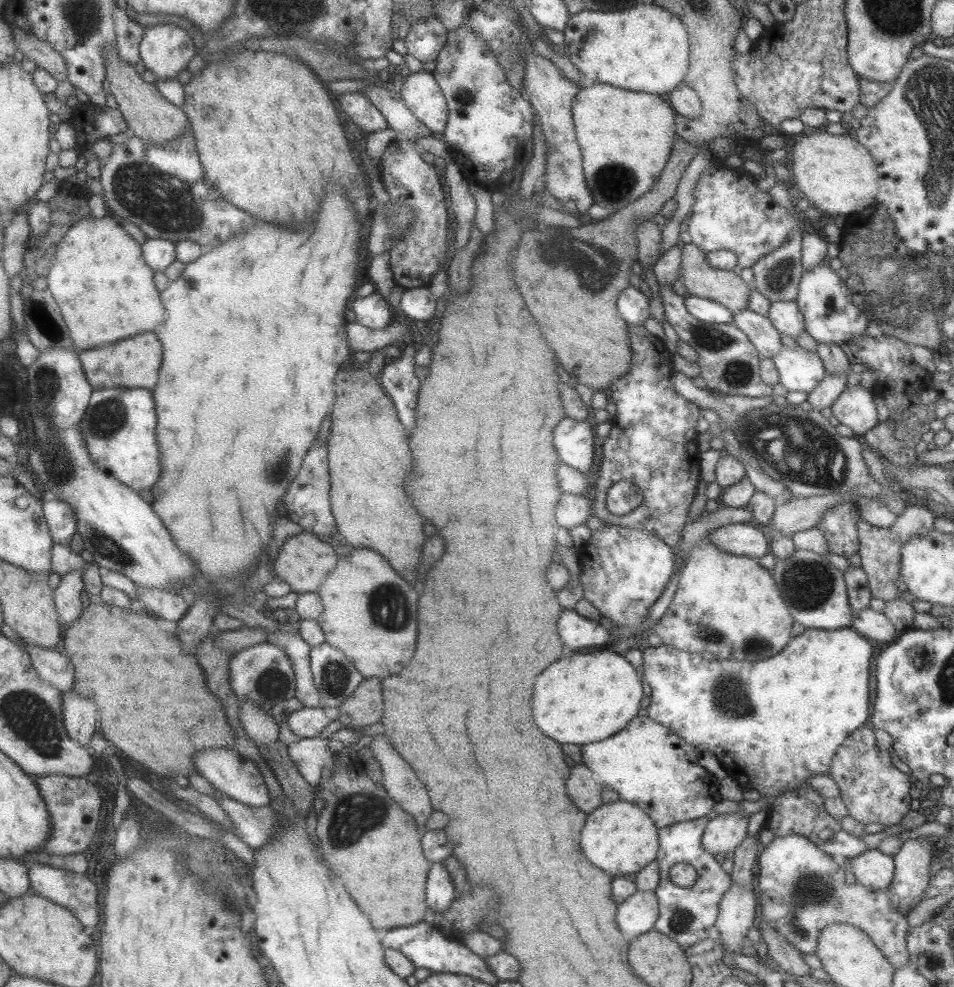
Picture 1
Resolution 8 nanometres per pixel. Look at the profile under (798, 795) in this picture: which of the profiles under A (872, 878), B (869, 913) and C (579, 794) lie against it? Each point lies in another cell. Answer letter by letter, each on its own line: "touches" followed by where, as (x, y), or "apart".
A: touches (859, 853)
B: touches (810, 842)
C: apart

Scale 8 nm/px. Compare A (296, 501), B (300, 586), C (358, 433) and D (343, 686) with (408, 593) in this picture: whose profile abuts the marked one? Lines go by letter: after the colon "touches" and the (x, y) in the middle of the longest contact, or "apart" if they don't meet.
A: apart
B: touches (327, 573)
C: touches (388, 563)
D: touches (345, 657)

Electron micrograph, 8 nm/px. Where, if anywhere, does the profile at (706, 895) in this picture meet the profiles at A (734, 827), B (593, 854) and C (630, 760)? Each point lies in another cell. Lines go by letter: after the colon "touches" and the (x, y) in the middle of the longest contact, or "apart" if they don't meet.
A: touches (700, 842)
B: touches (657, 844)
C: touches (680, 821)

